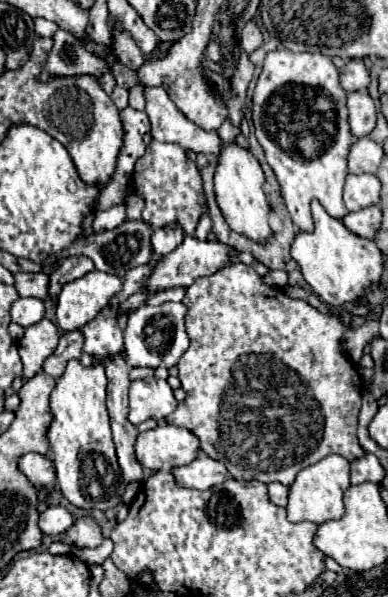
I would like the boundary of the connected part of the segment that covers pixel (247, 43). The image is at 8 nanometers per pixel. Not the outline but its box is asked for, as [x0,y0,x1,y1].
[240,22,264,54]

